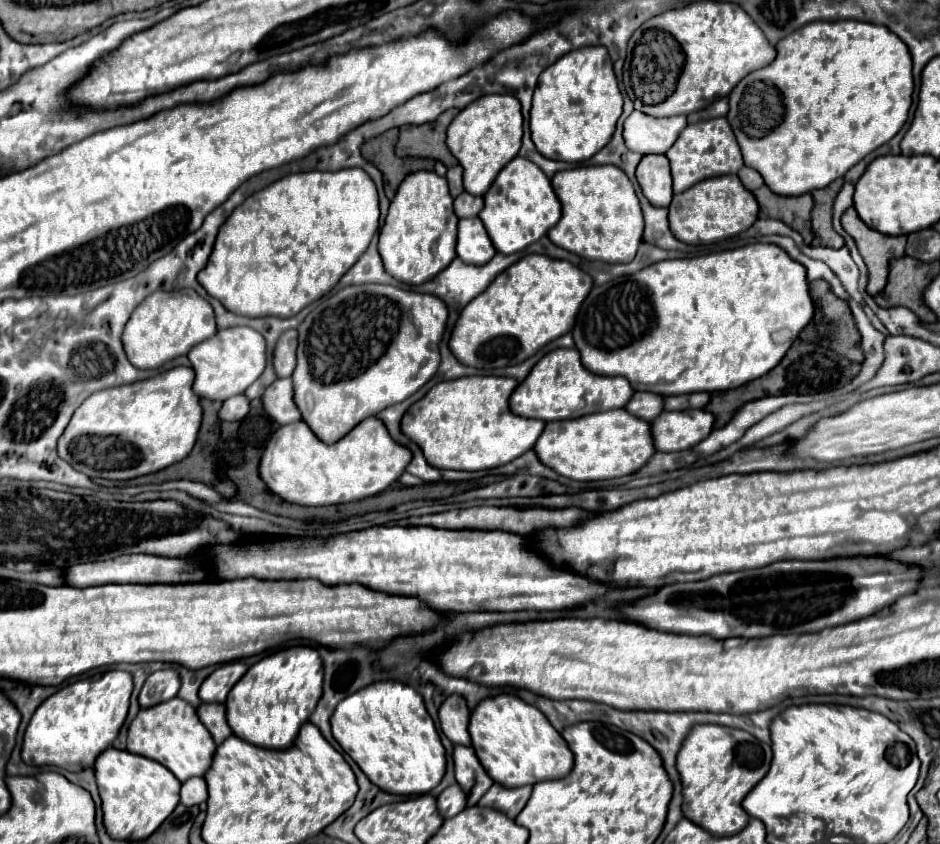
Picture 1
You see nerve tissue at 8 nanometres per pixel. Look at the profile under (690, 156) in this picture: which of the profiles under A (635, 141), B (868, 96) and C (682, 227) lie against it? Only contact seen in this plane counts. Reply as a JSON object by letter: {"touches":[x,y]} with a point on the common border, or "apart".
{"A":{"touches":[676,139]},"B":{"touches":[736,139]},"C":{"touches":[705,179]}}

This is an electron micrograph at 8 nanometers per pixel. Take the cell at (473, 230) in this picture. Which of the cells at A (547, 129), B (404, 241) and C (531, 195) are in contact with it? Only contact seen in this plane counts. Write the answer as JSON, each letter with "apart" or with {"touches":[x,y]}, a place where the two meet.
{"A":"apart","B":{"touches":[456,238]},"C":{"touches":[488,234]}}

